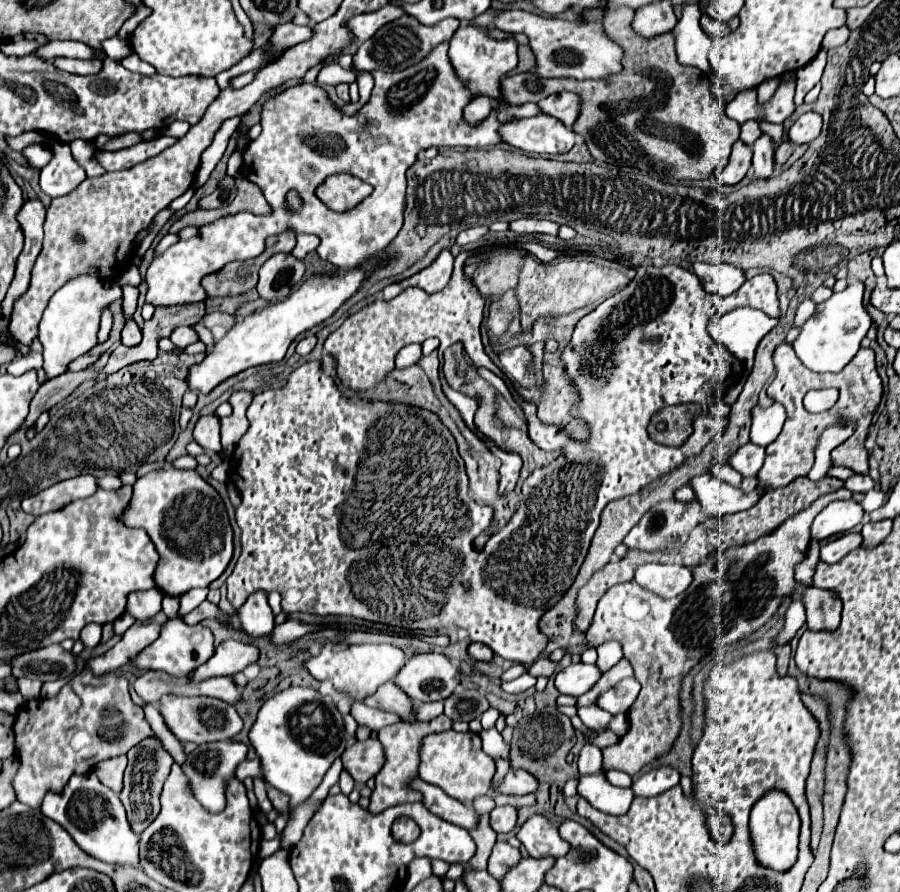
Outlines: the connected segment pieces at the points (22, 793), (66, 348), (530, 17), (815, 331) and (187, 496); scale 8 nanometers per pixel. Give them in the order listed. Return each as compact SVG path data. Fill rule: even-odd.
M79 671L59 691L59 695L51 699L39 699L35 703L27 701L17 713L13 731L17 755L21 759L21 769L13 779L13 787L17 789L17 799L37 807L41 805L45 793L63 789L71 775L89 773L97 761L125 755L127 749L153 735L149 723L145 721L143 707L131 701L127 679L117 675L95 677L91 671ZM77 731L89 735L87 745L79 751L71 747L71 737ZM41 755L59 765L45 767L41 763Z
M85 273L71 279L51 297L39 323L39 341L43 343L43 359L45 359L43 369L49 379L65 373L69 361L85 355L93 345L97 345L101 315L109 307L109 303L119 297L121 287L117 287L117 283L113 281L95 277L95 273Z
M501 11L497 29L525 33L537 57L537 73L541 77L573 77L573 79L607 79L623 71L625 51L597 23L575 23L557 17L541 17L529 11Z
M851 281L841 293L833 293L831 299L817 305L815 315L801 327L799 337L793 341L793 349L803 365L815 373L837 373L841 371L861 347L861 339L871 327L871 317L863 305L865 285L861 281Z
M173 467L151 471L133 485L133 493L133 505L129 505L123 519L129 527L143 527L155 543L155 549L159 553L155 585L159 591L177 597L187 593L189 589L207 587L225 571L227 563L233 557L233 531L219 493L209 483L205 483L197 471L179 471Z

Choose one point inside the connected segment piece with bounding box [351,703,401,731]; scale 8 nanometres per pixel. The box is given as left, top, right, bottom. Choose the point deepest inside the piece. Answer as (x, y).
(367, 716)

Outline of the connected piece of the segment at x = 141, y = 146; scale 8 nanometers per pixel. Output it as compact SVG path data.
M157 135L151 141L141 141L133 147L127 149L119 149L119 151L95 151L95 159L99 161L99 165L103 165L103 169L107 172L121 171L121 169L129 169L157 153L161 153L163 149L171 147L177 143L175 137L169 135Z

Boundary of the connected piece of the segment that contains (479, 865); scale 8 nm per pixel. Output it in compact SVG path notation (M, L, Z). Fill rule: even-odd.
M482 814L481 827L477 827L477 829L473 829L473 831L469 831L469 833L471 833L471 837L473 837L475 845L477 845L477 851L475 851L475 857L471 857L467 865L469 865L473 871L487 869L489 853L491 853L491 849L493 849L495 841L497 841L497 839L495 839L495 837L497 837L497 833L495 833L495 831L493 831L493 827L489 825L489 815Z

